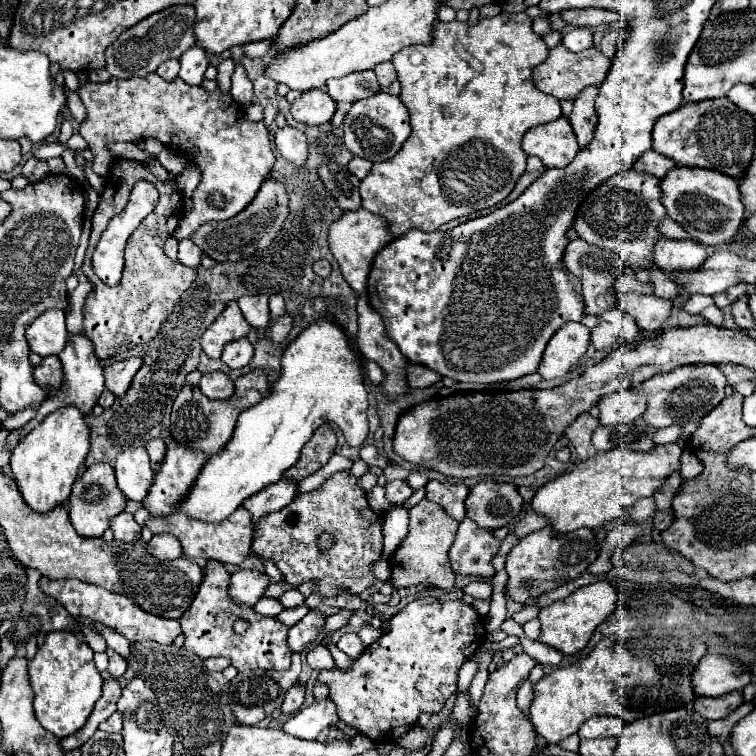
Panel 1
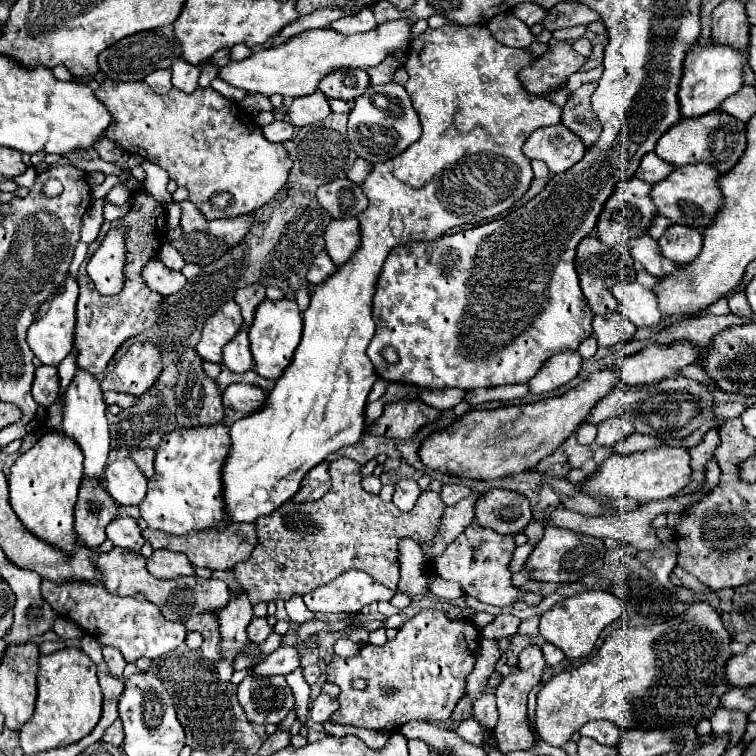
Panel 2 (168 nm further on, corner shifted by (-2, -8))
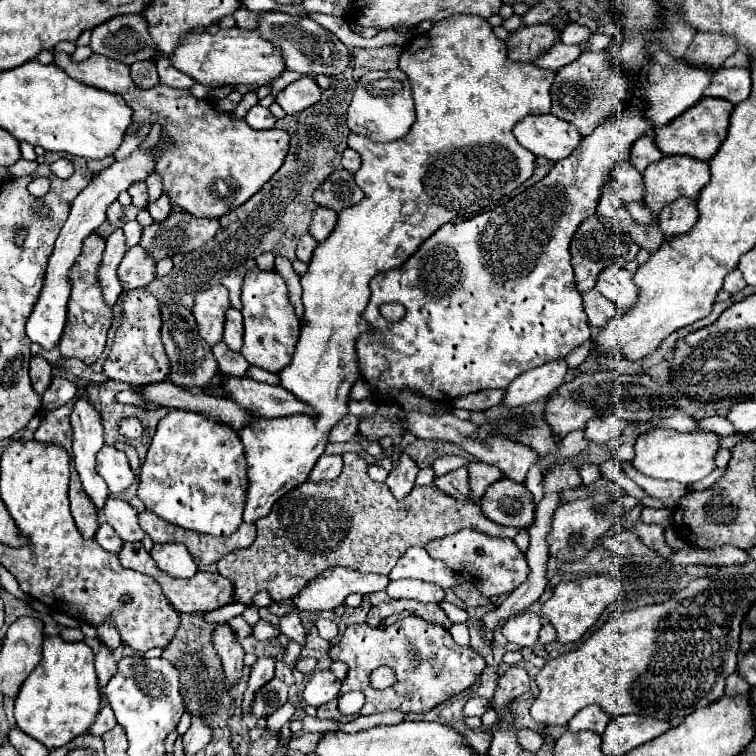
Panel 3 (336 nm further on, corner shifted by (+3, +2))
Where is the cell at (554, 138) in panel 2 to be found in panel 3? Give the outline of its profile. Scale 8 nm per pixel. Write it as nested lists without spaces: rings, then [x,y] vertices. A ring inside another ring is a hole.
[[[552,114],[526,116],[514,126],[514,136],[526,150],[552,162],[568,158],[582,140],[570,122]]]

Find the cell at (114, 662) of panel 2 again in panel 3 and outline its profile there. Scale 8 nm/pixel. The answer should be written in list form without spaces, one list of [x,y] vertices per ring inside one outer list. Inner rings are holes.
[[[106,620],[106,622],[98,624],[96,628],[98,628],[98,636],[106,642],[106,646],[110,646],[110,650],[114,650],[114,648],[120,646],[120,634],[118,634],[118,630],[114,628],[112,622]]]

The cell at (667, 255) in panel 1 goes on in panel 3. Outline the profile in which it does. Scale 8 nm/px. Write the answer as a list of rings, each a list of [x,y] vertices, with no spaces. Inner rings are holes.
[[[678,198],[660,212],[660,228],[666,238],[686,234],[696,220],[698,220],[698,210],[696,210],[696,200],[692,198]]]

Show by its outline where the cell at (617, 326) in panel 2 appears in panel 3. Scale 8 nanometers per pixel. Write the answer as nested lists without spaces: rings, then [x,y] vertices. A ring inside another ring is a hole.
[[[586,290],[586,292],[580,292],[582,294],[582,300],[584,300],[584,312],[588,314],[588,322],[592,326],[606,326],[606,322],[614,316],[620,314],[620,310],[602,294],[598,294],[598,290]]]

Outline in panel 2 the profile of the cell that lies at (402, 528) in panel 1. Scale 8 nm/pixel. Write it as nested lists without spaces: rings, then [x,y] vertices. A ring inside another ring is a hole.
[[[405,536],[399,540],[399,592],[405,594],[425,594],[427,580],[425,580],[425,560],[421,554],[419,544],[413,538]]]

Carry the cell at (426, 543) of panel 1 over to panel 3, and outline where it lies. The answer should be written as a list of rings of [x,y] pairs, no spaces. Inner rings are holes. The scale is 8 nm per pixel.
[[[472,462],[468,466],[470,470],[470,488],[472,488],[472,502],[478,502],[486,488],[492,484],[492,482],[498,482],[504,474],[496,468],[496,466],[490,466],[486,462]]]

